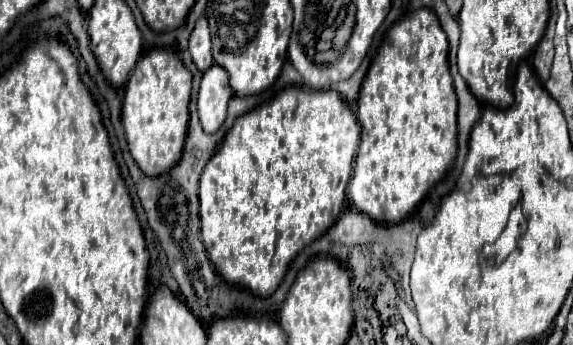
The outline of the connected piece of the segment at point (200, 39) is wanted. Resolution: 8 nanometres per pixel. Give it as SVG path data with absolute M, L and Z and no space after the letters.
M201 16L195 24L195 30L189 38L189 54L195 62L195 66L205 72L213 66L213 56L211 56L211 34L209 34L209 24L207 18Z

